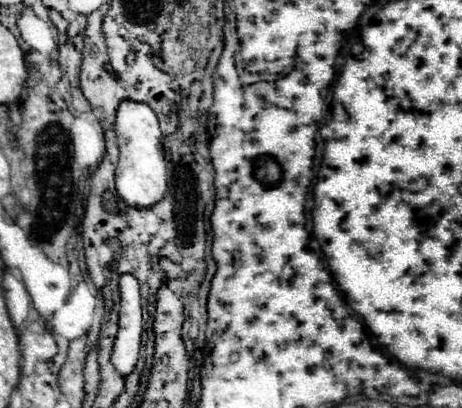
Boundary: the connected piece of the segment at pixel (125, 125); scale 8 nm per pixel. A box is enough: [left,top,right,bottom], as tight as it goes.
[115,99,167,207]

